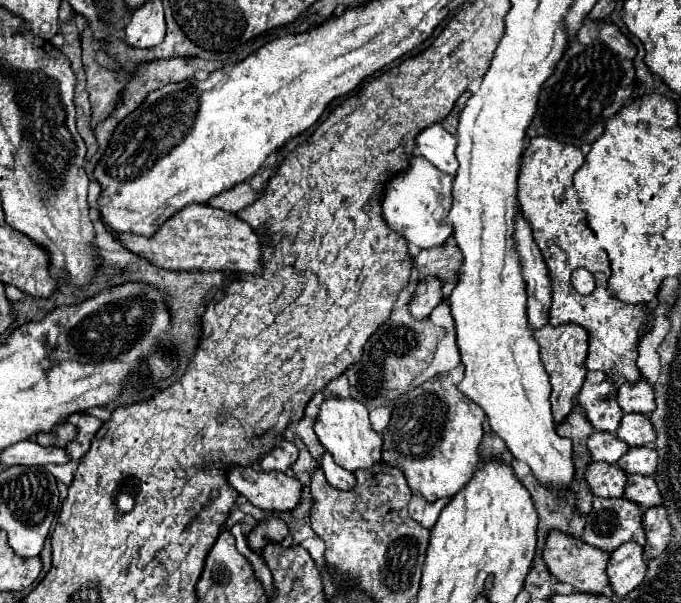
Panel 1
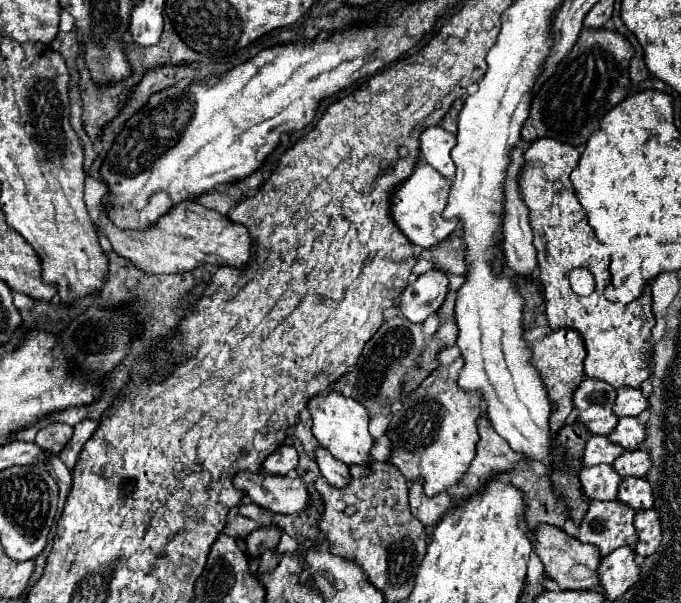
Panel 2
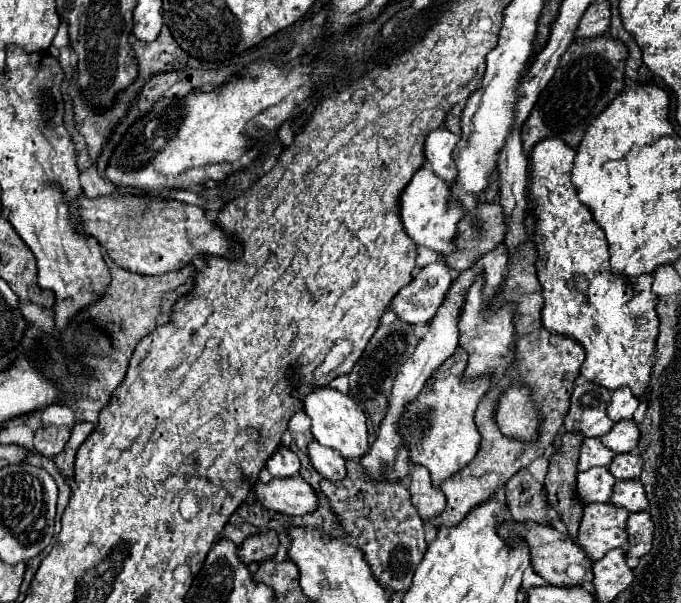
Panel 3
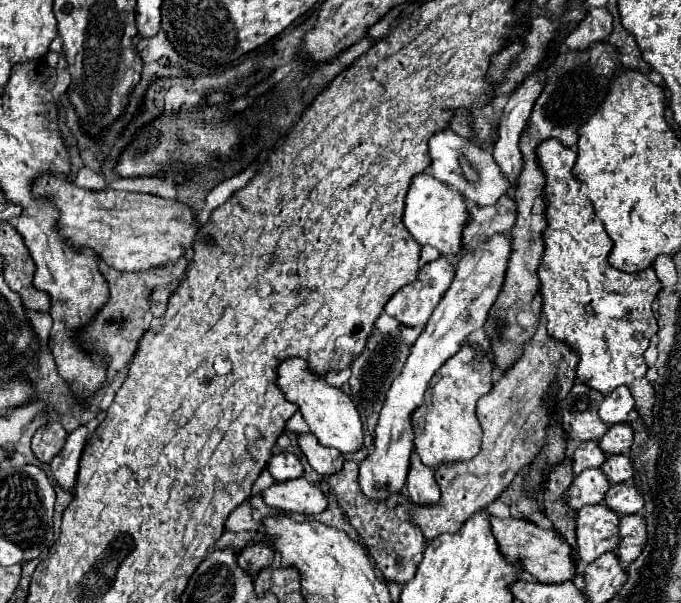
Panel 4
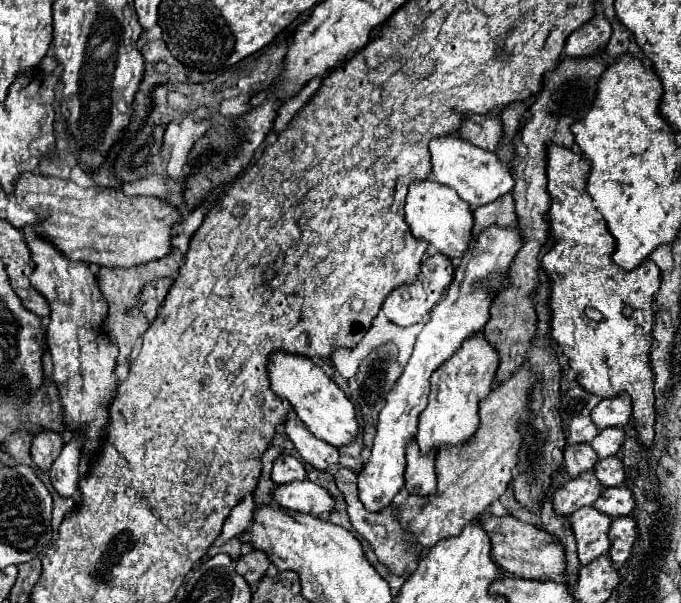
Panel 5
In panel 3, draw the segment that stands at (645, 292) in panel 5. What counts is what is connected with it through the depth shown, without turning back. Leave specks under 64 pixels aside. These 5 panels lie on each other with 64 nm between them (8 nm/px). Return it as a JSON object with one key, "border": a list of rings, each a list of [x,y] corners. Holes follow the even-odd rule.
{"border":[[[560,138],[540,140],[528,154],[528,198],[532,198],[532,214],[536,216],[536,270],[544,296],[542,324],[550,332],[570,336],[584,346],[586,360],[580,374],[588,382],[608,390],[630,386],[640,398],[650,380],[652,352],[658,336],[656,296],[650,290],[652,276],[642,276],[642,290],[636,290],[630,302],[622,300],[620,290],[624,283],[612,285],[616,276],[610,272],[604,234],[596,228],[588,208],[576,200],[576,188],[570,182],[574,158],[576,150]],[[574,274],[584,274],[590,280],[588,294],[574,288]]]}

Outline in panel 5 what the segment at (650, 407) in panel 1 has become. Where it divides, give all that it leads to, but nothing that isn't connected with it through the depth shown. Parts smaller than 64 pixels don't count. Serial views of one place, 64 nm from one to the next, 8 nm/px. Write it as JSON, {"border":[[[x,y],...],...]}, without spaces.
{"border":[[[618,394],[612,398],[602,400],[592,410],[592,420],[598,428],[612,428],[612,426],[626,426],[632,414],[632,400],[628,394]]]}

